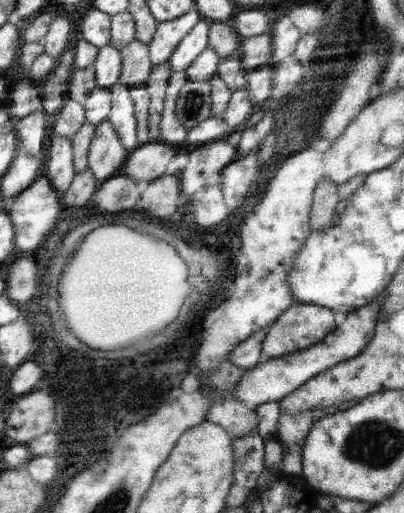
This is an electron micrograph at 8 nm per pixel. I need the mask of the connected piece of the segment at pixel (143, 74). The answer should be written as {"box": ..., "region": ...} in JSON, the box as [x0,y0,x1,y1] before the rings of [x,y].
{"box":[119,39,154,87],"region":[[[135,39],[121,49],[120,53],[122,69],[119,82],[129,87],[143,86],[154,66],[149,58],[148,44]]]}

